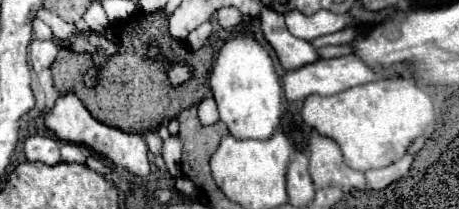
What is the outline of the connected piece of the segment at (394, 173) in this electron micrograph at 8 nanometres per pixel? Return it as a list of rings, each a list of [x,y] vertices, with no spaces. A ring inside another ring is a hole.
[[[405,155],[403,159],[399,159],[397,163],[389,165],[389,167],[367,171],[367,173],[365,173],[365,179],[367,179],[369,189],[375,189],[375,191],[385,189],[385,187],[387,187],[387,185],[391,185],[393,181],[401,179],[401,177],[409,171],[411,163],[413,163],[413,157],[411,157],[411,155]]]

